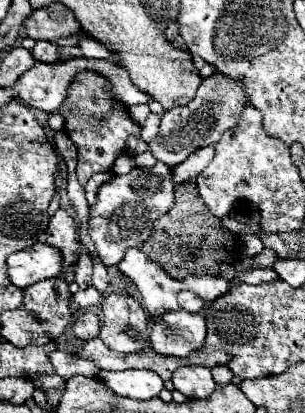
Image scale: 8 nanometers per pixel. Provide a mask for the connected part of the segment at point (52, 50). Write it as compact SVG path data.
M38 40L36 46L32 48L32 56L40 62L56 62L58 60L58 48L52 42Z

